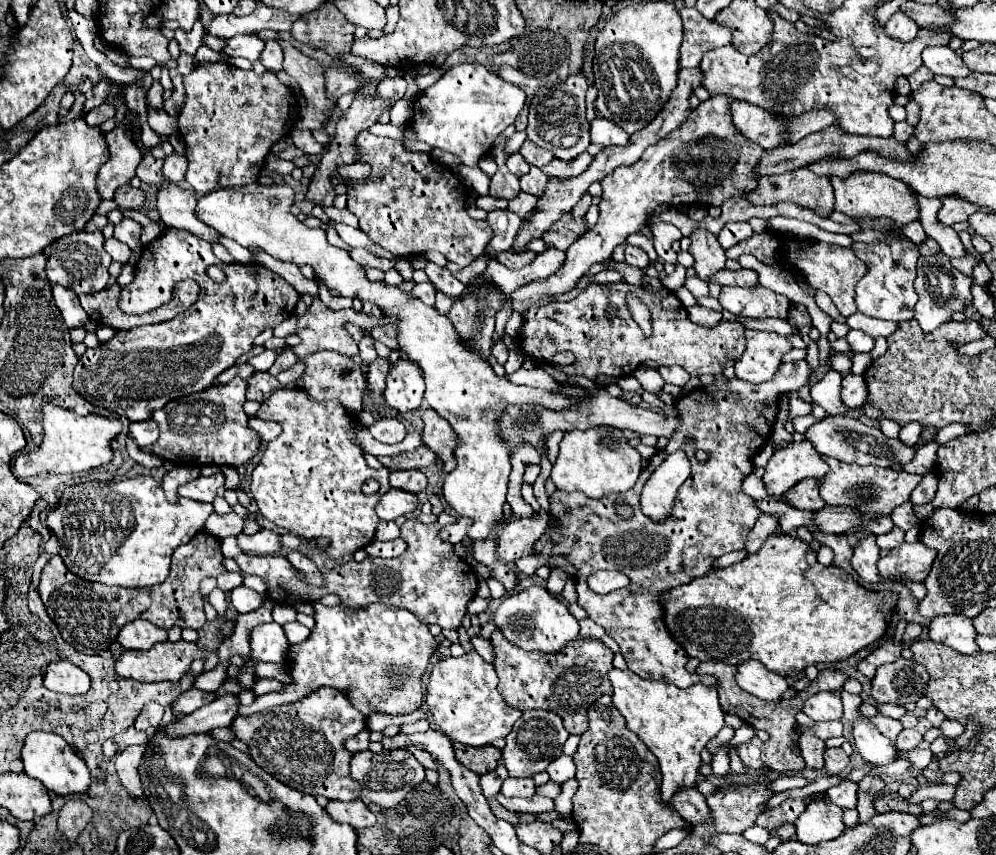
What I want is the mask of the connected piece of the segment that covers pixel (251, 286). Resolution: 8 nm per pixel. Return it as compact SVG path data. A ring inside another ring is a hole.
M172 228L148 244L146 250L150 250L152 256L154 274L196 280L202 288L198 302L168 322L138 326L128 332L118 330L98 348L88 348L78 358L72 384L90 404L126 416L132 422L150 420L152 412L164 408L172 398L206 390L218 374L252 348L254 338L264 328L276 328L282 320L292 316L300 298L284 278L258 262L220 262L206 240L186 230ZM212 264L226 274L222 284L208 278L206 268Z

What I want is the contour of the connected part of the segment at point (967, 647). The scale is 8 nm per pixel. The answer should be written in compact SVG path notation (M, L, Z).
M956 614L948 618L934 618L928 628L928 638L936 644L958 648L960 654L972 654L978 650L976 646L976 630L970 618L960 618Z

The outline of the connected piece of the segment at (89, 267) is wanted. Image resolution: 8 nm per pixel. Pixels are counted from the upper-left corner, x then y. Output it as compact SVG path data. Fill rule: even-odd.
M72 232L68 236L58 238L50 246L48 262L46 262L46 276L52 284L60 284L64 288L70 288L76 294L88 294L88 292L98 292L104 290L110 282L108 266L112 258L104 250L104 236L102 232Z

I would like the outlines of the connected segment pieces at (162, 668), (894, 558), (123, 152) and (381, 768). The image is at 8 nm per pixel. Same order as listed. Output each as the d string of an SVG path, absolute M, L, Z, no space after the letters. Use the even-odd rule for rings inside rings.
M178 640L178 642L158 642L152 650L128 650L116 662L116 674L120 678L130 678L136 682L160 682L160 680L180 680L190 672L194 658L206 660L200 644Z
M904 542L900 548L892 548L884 558L878 560L880 580L910 578L912 582L922 582L928 576L934 558L936 550L924 546L922 542Z
M118 126L112 132L108 132L106 142L110 158L98 170L96 186L102 200L112 200L116 188L122 184L130 184L130 180L136 176L136 166L140 164L143 155L134 144L132 134L124 126Z
M366 750L366 752L354 754L354 758L350 762L350 776L360 784L360 798L364 802L372 802L382 808L394 808L404 798L406 790L408 792L414 790L424 780L424 766L414 758L414 754L410 754L406 750L382 750L380 754L372 754L370 750Z

